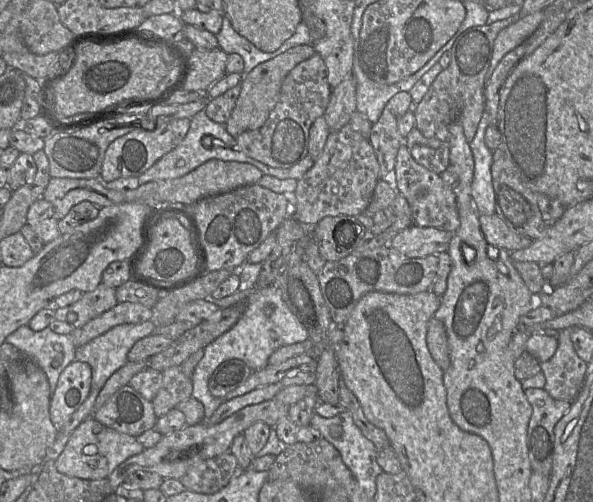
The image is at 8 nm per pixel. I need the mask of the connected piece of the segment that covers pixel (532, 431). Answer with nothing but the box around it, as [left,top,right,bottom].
[524,388,572,476]

